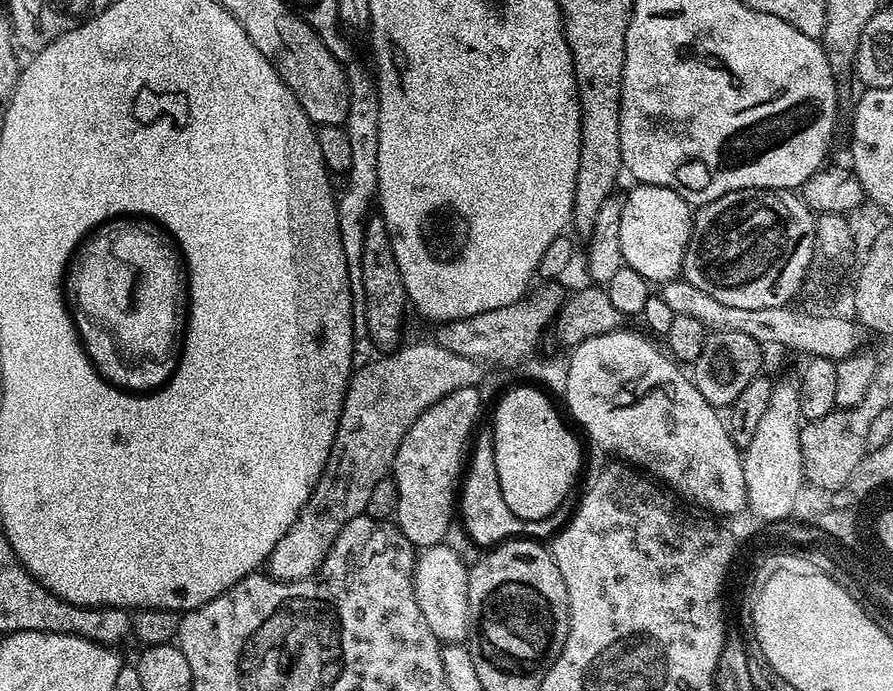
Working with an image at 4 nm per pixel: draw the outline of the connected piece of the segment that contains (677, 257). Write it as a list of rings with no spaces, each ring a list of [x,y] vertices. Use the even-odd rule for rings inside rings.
[[[636,184],[623,197],[622,226],[618,226],[618,238],[622,242],[622,258],[627,267],[633,268],[647,282],[659,286],[667,280],[675,280],[681,275],[684,255],[692,237],[693,205],[687,204],[680,195],[666,186]]]

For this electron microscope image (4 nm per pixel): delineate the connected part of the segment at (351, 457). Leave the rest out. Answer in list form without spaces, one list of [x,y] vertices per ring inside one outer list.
[[[435,342],[407,344],[353,371],[343,393],[344,406],[339,409],[336,437],[328,455],[328,464],[316,479],[314,490],[310,498],[306,498],[298,518],[294,518],[286,534],[278,538],[274,550],[268,555],[267,575],[273,576],[276,580],[310,578],[310,574],[314,574],[318,566],[322,566],[326,554],[330,554],[330,546],[334,546],[334,538],[338,538],[342,526],[346,526],[346,522],[354,518],[363,516],[366,502],[370,502],[370,494],[374,486],[378,486],[378,482],[389,479],[396,451],[406,430],[410,430],[416,419],[446,394],[450,394],[456,388],[474,388],[481,383],[479,380],[484,376],[483,370],[480,369],[483,368],[481,361],[471,360],[462,354],[454,354],[454,350],[446,350]]]

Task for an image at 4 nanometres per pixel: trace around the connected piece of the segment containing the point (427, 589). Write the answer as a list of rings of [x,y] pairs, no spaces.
[[[442,542],[423,549],[417,555],[416,569],[412,571],[412,585],[426,626],[441,642],[464,642],[468,638],[468,567],[457,554]]]

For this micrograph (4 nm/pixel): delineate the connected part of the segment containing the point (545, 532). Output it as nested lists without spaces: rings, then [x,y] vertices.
[[[488,430],[475,433],[474,447],[471,449],[470,459],[462,476],[462,487],[458,492],[458,516],[470,538],[479,546],[495,546],[513,538],[548,538],[562,527],[561,521],[556,521],[556,518],[523,520],[518,518],[518,514],[514,514],[514,510],[510,510],[510,506],[506,506],[506,498],[502,498],[502,486],[498,486],[492,434]]]

